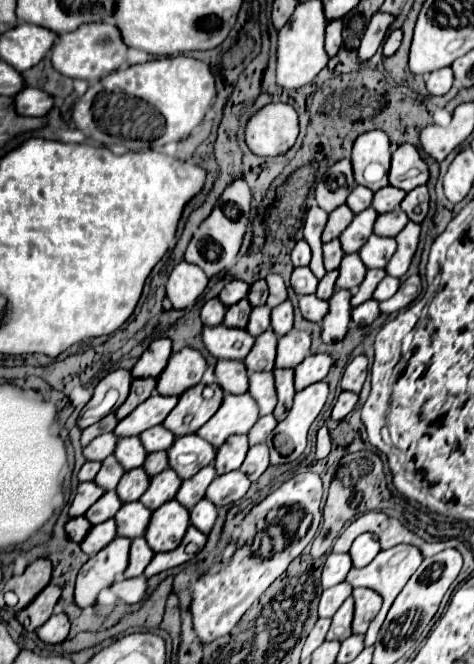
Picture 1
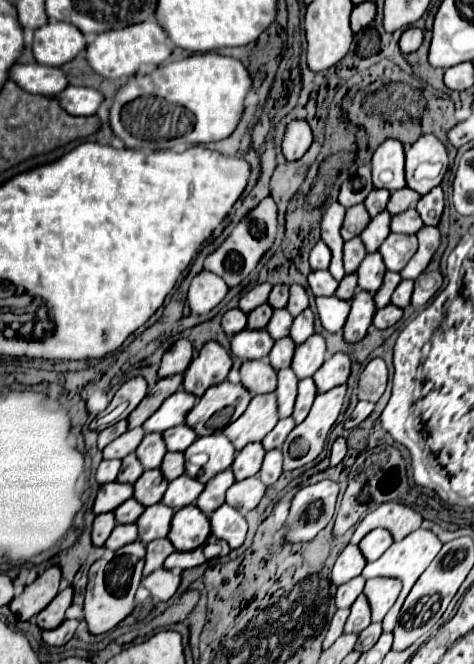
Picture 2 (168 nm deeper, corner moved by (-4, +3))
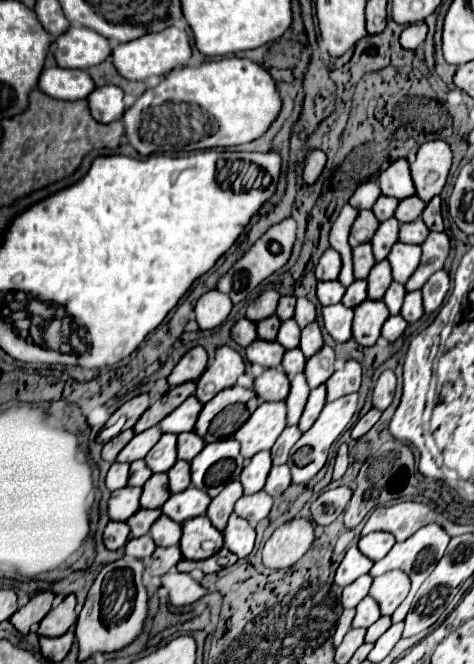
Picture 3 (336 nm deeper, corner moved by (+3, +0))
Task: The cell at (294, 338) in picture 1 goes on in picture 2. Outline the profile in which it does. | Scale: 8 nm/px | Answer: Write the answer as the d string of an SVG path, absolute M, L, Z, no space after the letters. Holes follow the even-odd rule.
M311 335L305 343L295 345L291 369L299 379L313 377L313 373L321 367L321 361L325 361L325 339L321 335Z

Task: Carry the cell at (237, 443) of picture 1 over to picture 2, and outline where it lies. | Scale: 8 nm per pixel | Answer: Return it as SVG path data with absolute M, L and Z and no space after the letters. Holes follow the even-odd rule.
M249 443L249 445L245 445L245 449L241 449L235 455L235 461L231 465L231 469L235 473L235 479L239 481L239 479L255 475L259 471L259 467L261 467L263 455L265 455L265 449L263 449L261 443Z

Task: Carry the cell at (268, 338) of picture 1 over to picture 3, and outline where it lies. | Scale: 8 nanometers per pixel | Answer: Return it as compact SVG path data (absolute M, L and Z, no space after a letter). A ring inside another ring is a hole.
M294 348L294 350L288 350L284 360L282 360L282 368L288 372L288 376L294 376L298 372L302 372L306 366L306 356L302 354L300 348Z

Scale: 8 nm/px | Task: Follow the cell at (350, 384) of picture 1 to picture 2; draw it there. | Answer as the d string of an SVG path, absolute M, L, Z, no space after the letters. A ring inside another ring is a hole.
M381 357L371 359L359 375L357 397L363 401L377 403L387 387L387 365Z

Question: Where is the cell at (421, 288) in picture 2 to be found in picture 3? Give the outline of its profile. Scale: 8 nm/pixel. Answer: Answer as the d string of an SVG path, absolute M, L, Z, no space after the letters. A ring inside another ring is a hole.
M438 270L436 274L430 276L430 280L422 288L422 298L424 298L424 310L436 312L440 310L446 294L450 290L450 276L446 270Z

